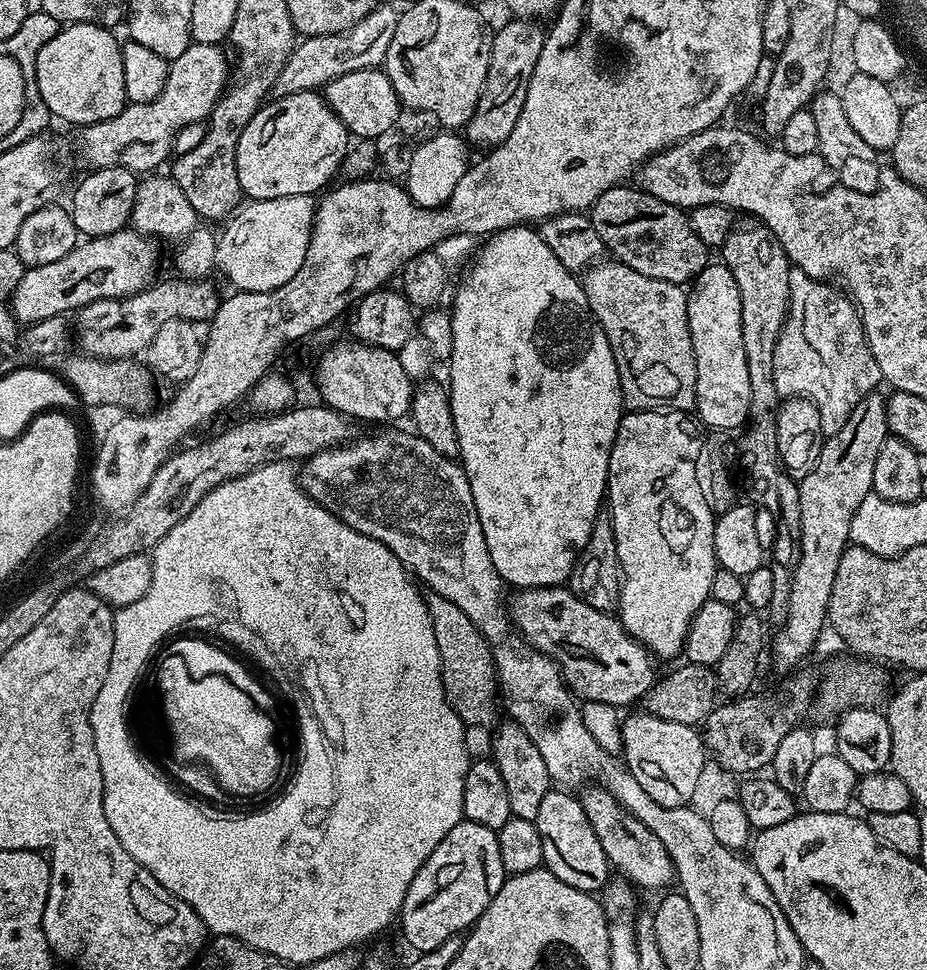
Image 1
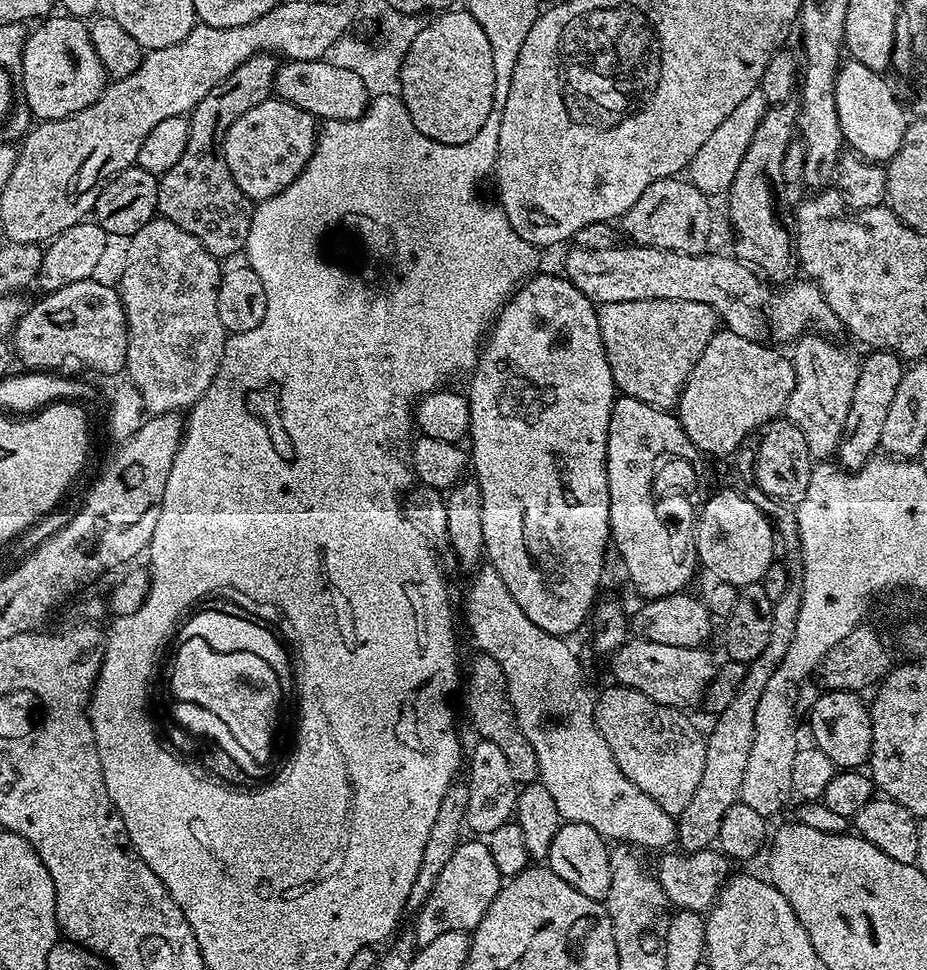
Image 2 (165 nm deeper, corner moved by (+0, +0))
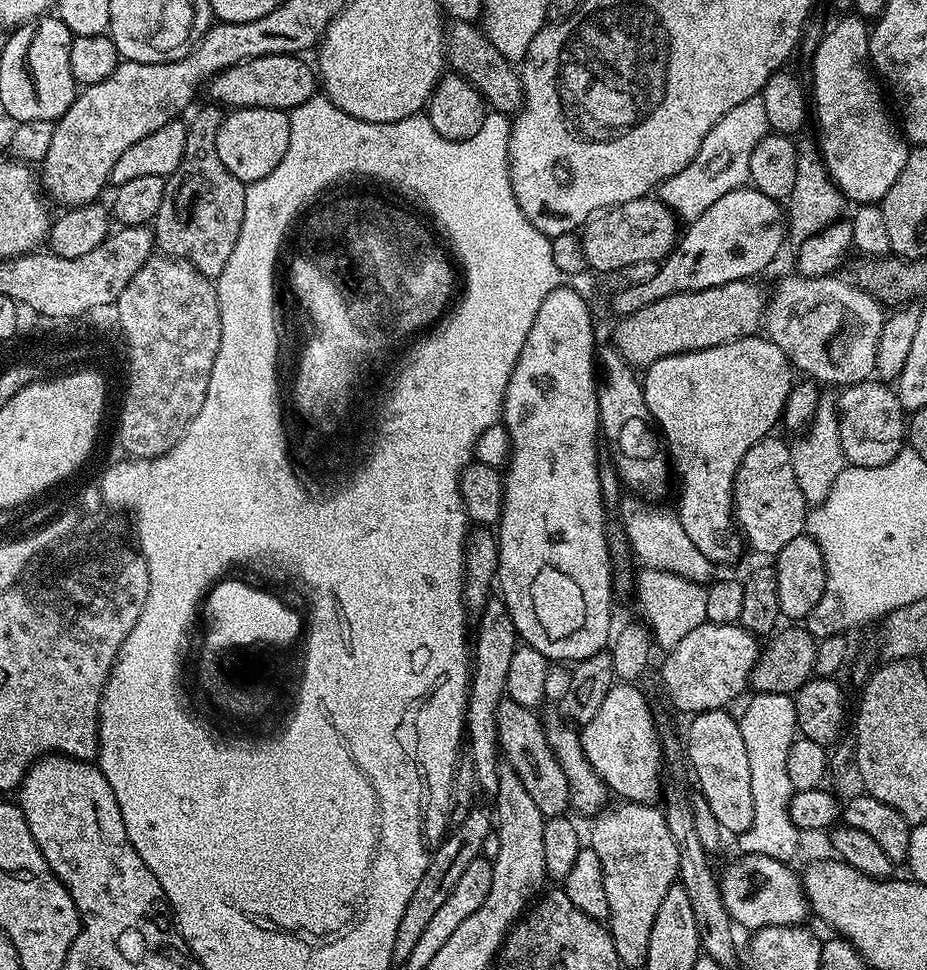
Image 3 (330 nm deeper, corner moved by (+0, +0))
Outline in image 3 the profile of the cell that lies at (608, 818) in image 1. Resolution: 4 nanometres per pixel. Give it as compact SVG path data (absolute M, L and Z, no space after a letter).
M740 854L737 860L719 877L720 893L733 925L747 930L766 926L800 926L810 916L808 898L799 875L791 872L782 860L766 858L762 854Z

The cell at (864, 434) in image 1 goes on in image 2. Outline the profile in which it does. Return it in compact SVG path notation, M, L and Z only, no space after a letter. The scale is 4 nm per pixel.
M872 350L868 357L860 360L858 383L854 385L854 399L850 402L850 414L846 414L846 426L840 435L840 444L836 447L835 459L840 460L839 467L844 470L858 470L871 457L877 455L882 438L882 421L886 419L894 394L898 394L898 382L906 367L890 350Z

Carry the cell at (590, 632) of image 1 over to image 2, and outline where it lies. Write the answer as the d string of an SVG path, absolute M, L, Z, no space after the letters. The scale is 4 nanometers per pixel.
M630 638L619 652L611 653L612 676L617 685L646 694L654 702L667 708L688 710L691 704L700 704L705 699L708 684L714 673L712 656L707 647L662 646L662 642L650 642Z

